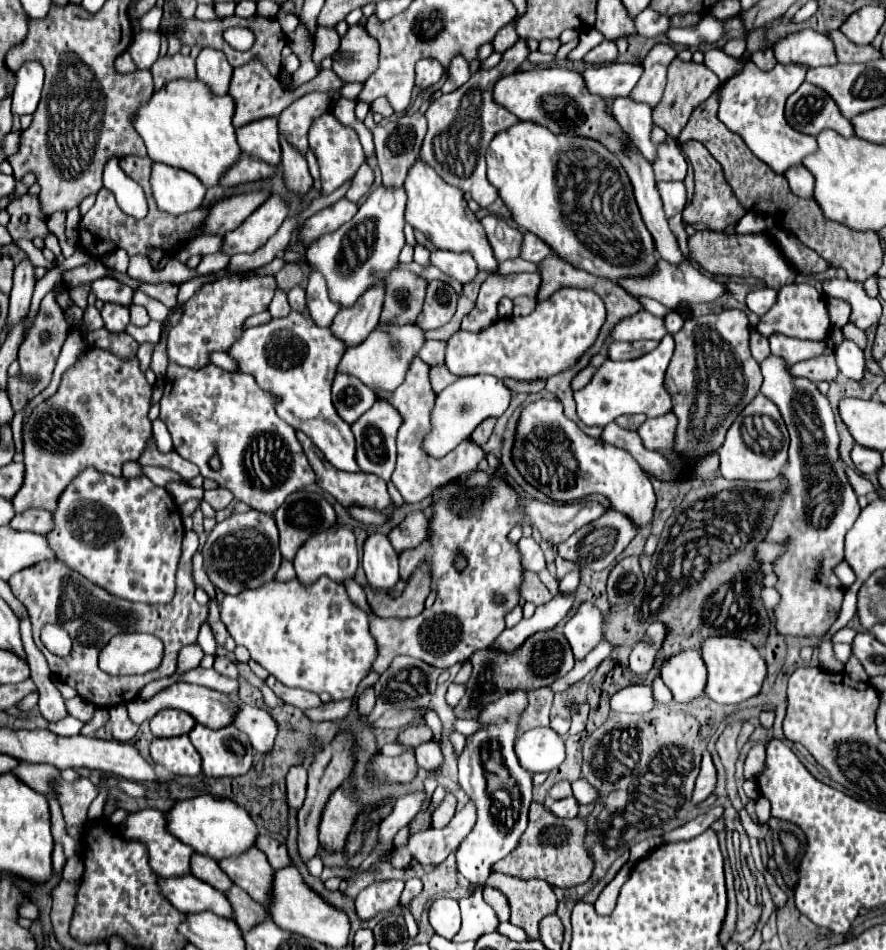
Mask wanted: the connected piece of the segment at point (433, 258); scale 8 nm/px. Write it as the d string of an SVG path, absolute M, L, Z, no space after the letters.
M432 251L430 253L430 265L438 267L442 273L446 273L448 277L460 281L460 283L468 283L476 277L478 269L474 259L468 253L452 253L452 251Z

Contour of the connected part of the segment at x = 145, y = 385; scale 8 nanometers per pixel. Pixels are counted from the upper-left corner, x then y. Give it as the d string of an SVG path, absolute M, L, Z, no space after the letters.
M86 349L80 359L62 375L58 391L40 403L24 421L22 427L22 453L24 453L24 485L20 493L12 499L16 513L28 507L40 507L52 511L58 495L66 489L78 471L92 465L102 473L122 475L122 465L126 461L138 461L152 435L152 423L148 419L152 401L152 385L146 381L138 357L120 359L114 353L102 349Z

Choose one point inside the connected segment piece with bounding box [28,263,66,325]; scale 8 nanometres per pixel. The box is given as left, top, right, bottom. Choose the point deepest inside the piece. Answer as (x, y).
(54, 276)

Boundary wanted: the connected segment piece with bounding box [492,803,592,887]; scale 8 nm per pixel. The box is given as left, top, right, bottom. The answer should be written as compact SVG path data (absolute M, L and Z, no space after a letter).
M542 803L530 805L530 821L520 837L520 845L516 849L498 861L496 867L492 867L492 873L504 873L510 877L520 879L544 879L550 885L558 887L574 887L584 883L592 873L592 857L584 849L584 835L586 825L582 819L560 819L548 809L544 809Z

